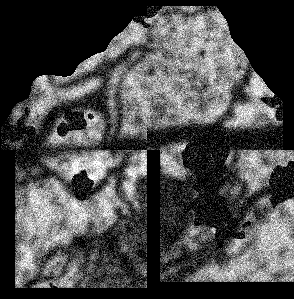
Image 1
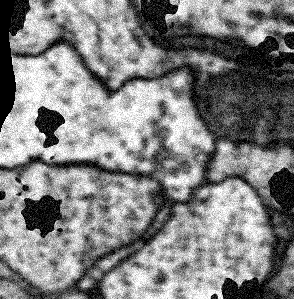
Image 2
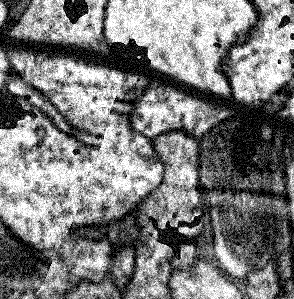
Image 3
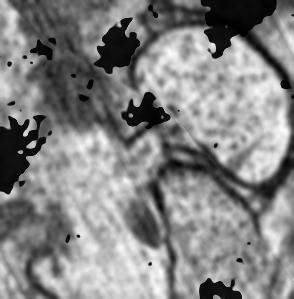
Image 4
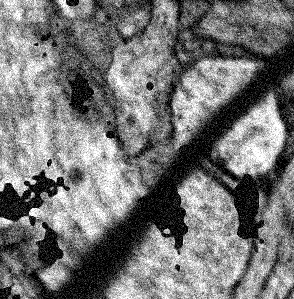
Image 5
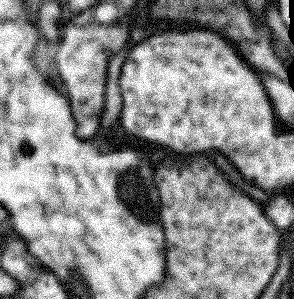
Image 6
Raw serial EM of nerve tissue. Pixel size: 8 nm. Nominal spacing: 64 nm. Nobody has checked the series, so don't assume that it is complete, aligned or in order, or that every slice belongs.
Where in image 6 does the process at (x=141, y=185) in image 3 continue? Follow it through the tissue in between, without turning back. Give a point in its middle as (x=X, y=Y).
(x=189, y=90)

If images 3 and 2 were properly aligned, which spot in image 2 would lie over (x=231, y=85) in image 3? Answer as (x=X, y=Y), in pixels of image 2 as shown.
(x=129, y=74)

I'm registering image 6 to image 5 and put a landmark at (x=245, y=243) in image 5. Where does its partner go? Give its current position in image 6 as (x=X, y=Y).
(x=271, y=253)

